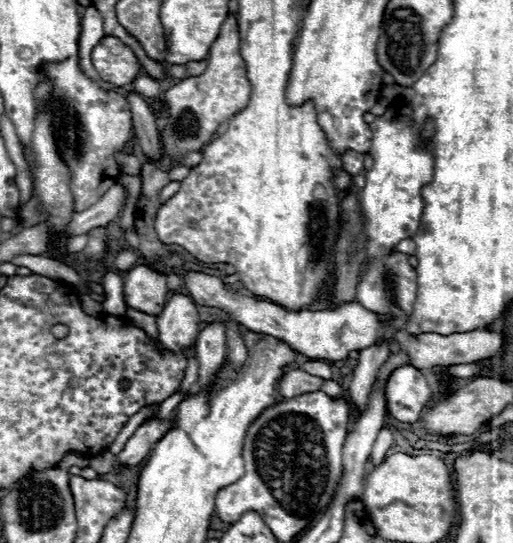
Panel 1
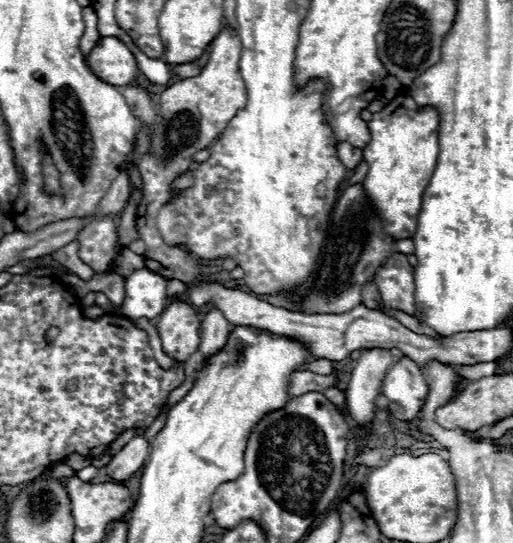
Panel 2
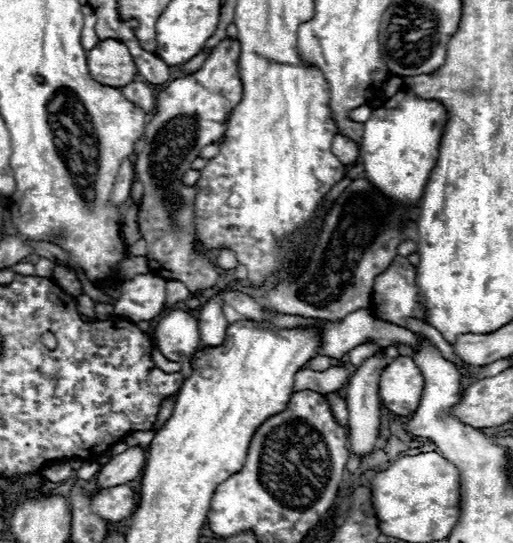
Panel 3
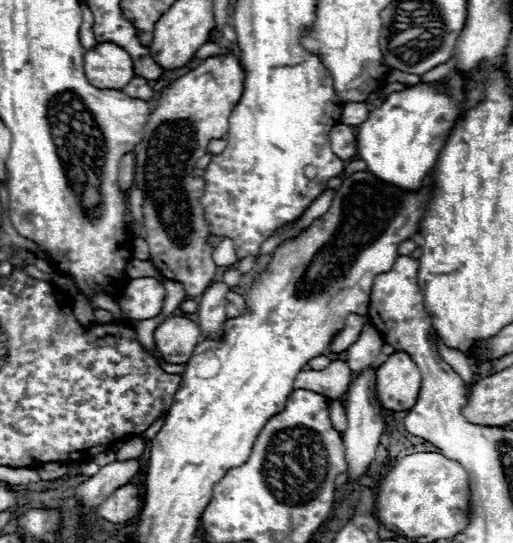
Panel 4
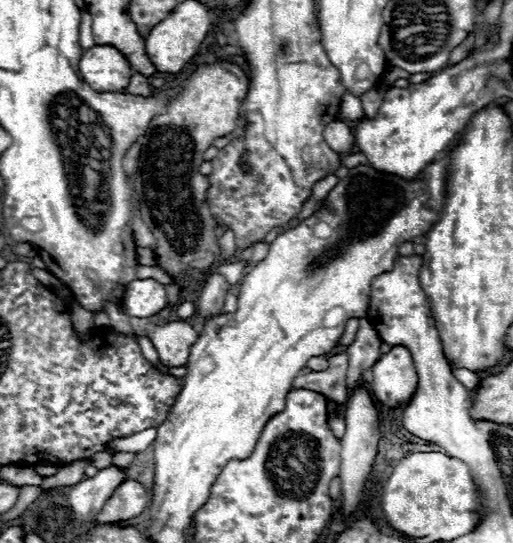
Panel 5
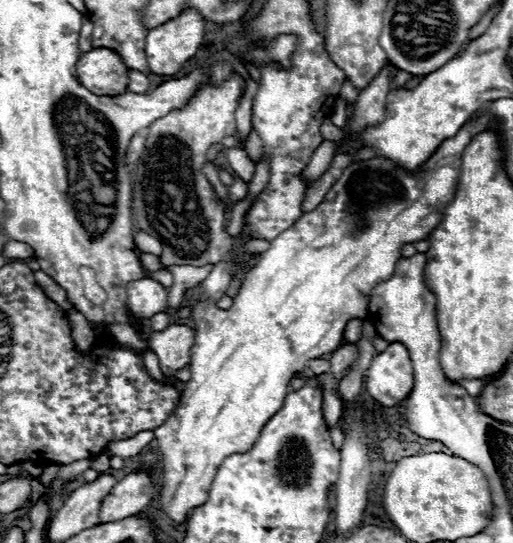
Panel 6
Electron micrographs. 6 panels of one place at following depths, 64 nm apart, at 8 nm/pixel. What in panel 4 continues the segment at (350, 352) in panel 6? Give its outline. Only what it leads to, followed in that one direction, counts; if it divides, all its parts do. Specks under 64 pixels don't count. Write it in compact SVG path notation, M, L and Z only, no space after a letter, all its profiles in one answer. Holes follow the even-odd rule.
M334 360L324 370L302 370L296 380L294 388L308 388L312 392L320 392L328 398L342 398L352 382L352 372L346 362Z

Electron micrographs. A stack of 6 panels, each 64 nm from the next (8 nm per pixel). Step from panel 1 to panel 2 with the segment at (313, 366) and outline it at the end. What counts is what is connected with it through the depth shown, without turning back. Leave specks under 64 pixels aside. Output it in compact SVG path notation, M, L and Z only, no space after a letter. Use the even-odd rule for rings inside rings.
M318 358L318 360L312 360L312 362L304 364L304 368L310 370L310 372L316 372L316 374L330 374L332 372L332 362L324 360L324 358Z

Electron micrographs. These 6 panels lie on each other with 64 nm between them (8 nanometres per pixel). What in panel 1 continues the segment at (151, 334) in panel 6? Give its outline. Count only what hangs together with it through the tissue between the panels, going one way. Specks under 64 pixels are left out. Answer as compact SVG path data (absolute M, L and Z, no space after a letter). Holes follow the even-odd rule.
M180 292L172 294L170 300L166 302L162 314L156 316L156 324L158 324L158 338L168 350L188 348L198 338L198 310L196 310L194 300L186 294L180 294Z

